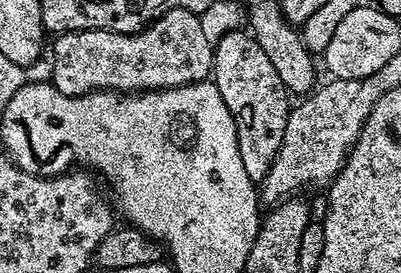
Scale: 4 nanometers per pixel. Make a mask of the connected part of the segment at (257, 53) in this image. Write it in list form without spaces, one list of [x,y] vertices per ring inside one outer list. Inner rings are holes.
[[[244,30],[228,32],[221,40],[215,41],[214,82],[218,86],[218,94],[222,94],[222,102],[230,106],[230,114],[238,130],[238,154],[242,154],[242,167],[246,174],[250,174],[252,183],[260,186],[274,165],[275,156],[282,146],[283,135],[286,132],[290,111],[288,87],[284,85],[282,78],[278,78],[278,70],[274,70],[274,65],[270,63],[270,58],[266,58],[262,46],[258,46],[255,36]]]

